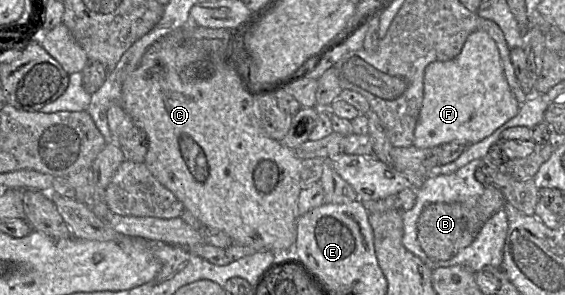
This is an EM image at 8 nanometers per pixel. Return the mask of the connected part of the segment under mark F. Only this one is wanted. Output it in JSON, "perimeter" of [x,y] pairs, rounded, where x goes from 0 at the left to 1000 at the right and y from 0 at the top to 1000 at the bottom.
{"perimeter":[[[858,105],[835,108],[812,186],[754,227],[749,346],[729,495],[750,505],[800,478],[841,488],[912,397],[920,356],[892,258],[876,139]]]}

